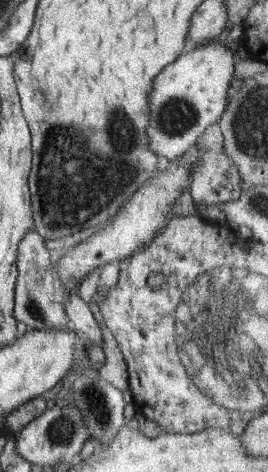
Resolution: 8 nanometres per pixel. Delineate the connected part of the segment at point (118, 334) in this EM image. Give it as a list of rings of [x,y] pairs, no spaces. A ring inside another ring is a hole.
[[[197,216],[171,217],[165,230],[159,231],[141,251],[121,260],[117,283],[98,304],[105,325],[116,338],[128,366],[128,386],[135,408],[165,428],[187,428],[165,430],[169,434],[191,434],[203,430],[201,420],[205,420],[205,412],[211,406],[211,398],[193,384],[187,369],[181,364],[175,341],[176,308],[192,280],[211,270],[219,256],[225,256],[225,250],[231,252],[238,240],[238,232],[227,226],[219,228],[217,224]],[[159,271],[167,275],[167,282],[161,285],[161,289],[151,289],[147,278],[151,272]]]

